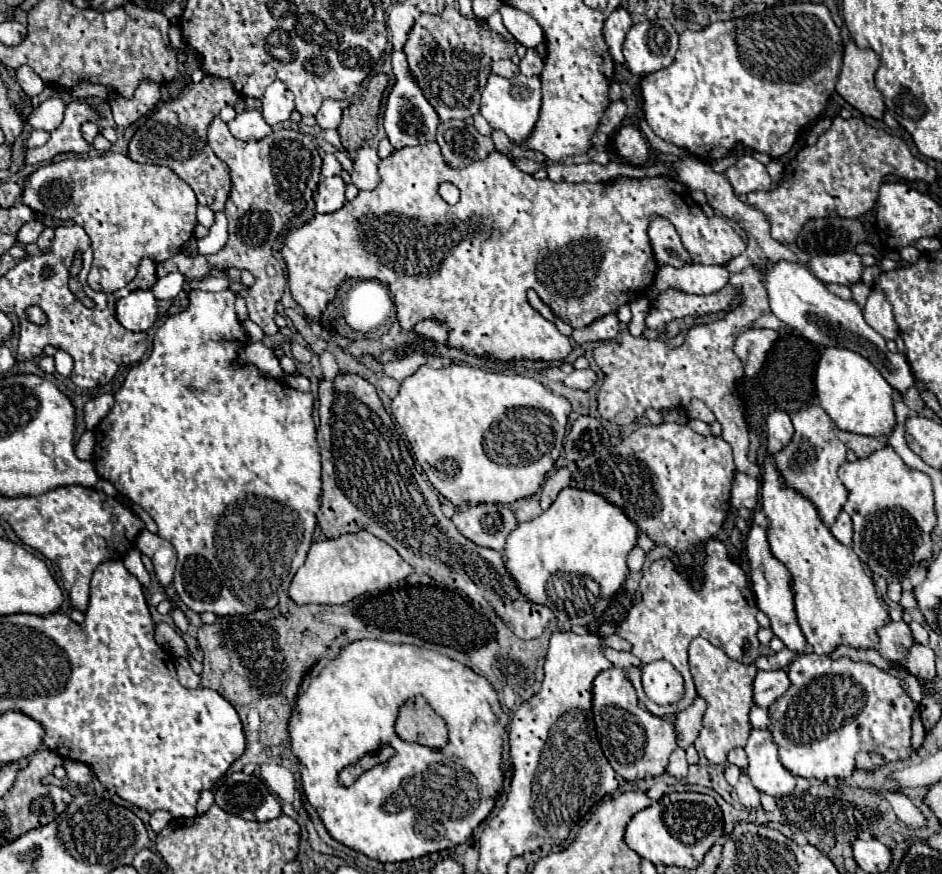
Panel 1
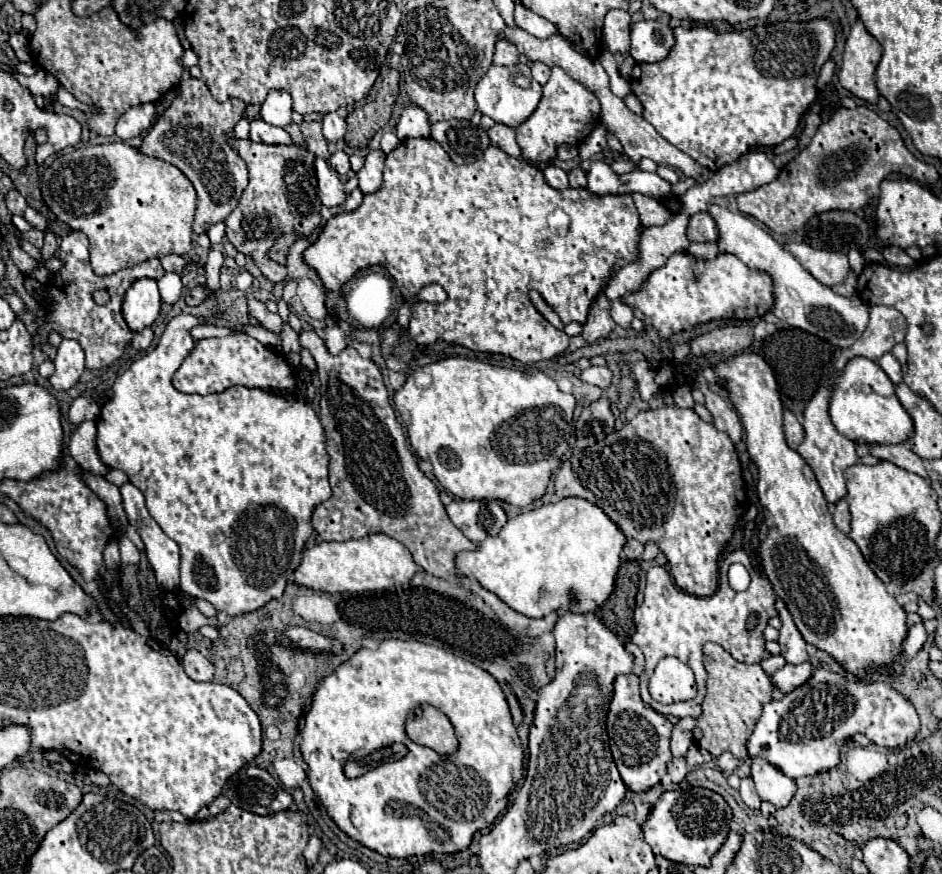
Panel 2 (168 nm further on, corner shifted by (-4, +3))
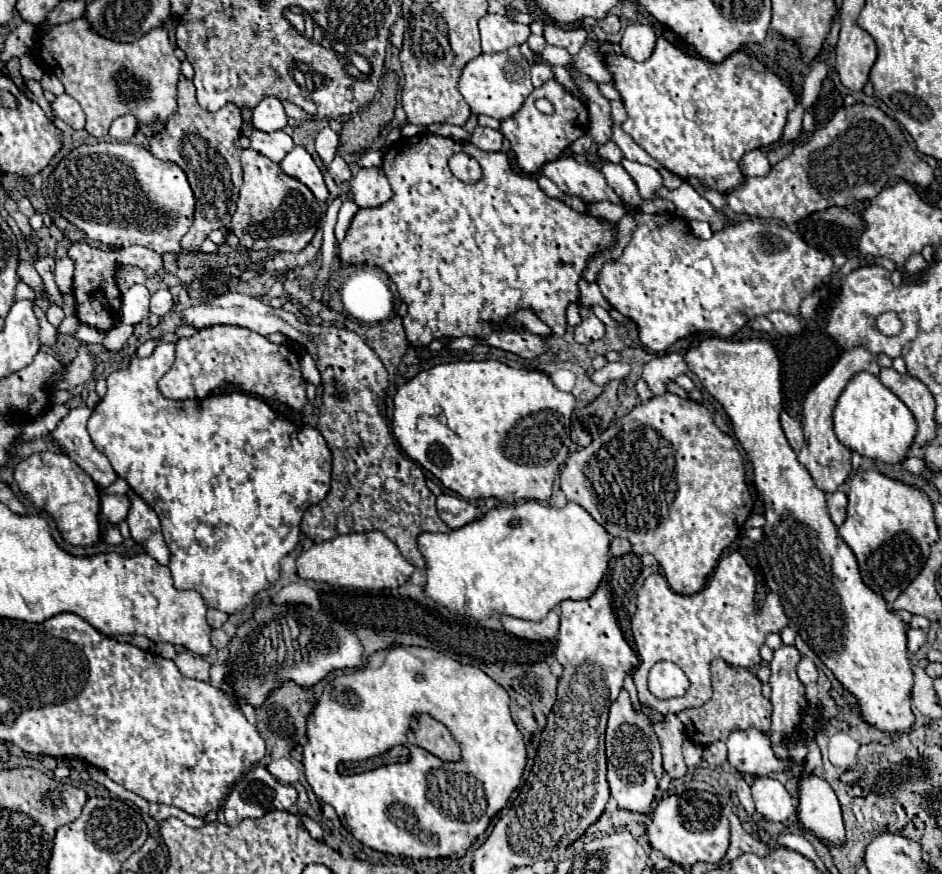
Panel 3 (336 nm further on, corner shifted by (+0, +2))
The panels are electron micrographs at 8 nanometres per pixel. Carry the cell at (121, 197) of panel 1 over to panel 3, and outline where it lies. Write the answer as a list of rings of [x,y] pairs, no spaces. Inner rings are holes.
[[[124,141],[82,145],[78,149],[72,149],[68,155],[62,157],[58,167],[48,177],[46,195],[48,201],[54,205],[56,213],[76,225],[86,235],[86,239],[100,241],[112,249],[142,245],[160,255],[180,253],[180,239],[192,225],[194,215],[194,193],[188,185],[184,171],[176,163],[152,157],[146,147]]]

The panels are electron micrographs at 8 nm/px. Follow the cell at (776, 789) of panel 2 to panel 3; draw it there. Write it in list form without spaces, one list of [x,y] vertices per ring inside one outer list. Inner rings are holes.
[[[754,777],[752,797],[756,803],[756,811],[762,813],[770,821],[788,821],[796,807],[790,801],[786,787],[772,777]]]

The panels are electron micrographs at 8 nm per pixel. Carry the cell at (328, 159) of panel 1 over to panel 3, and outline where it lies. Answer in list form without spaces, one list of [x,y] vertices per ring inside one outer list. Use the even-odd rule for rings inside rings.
[[[336,155],[334,161],[328,165],[328,173],[332,175],[332,179],[336,183],[344,183],[344,181],[350,181],[352,179],[350,169],[348,169],[348,163],[340,155]]]

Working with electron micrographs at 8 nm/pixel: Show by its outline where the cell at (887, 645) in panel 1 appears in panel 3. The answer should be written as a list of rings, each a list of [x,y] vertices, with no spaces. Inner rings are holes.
[[[908,629],[908,651],[916,653],[926,643],[926,633],[920,629]]]

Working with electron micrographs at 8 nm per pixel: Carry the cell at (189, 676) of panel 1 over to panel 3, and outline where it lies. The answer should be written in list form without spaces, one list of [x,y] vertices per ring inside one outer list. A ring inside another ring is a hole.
[[[182,651],[176,655],[174,663],[178,665],[180,673],[186,675],[186,677],[192,677],[192,679],[198,679],[198,681],[208,681],[208,669],[210,669],[210,663],[200,657],[200,655],[194,655],[190,651]]]

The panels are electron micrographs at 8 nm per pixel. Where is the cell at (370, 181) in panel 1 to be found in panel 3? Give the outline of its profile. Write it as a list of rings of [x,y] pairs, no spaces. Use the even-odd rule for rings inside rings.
[[[380,167],[360,169],[356,177],[352,177],[352,199],[358,207],[378,207],[392,197],[390,183]]]

